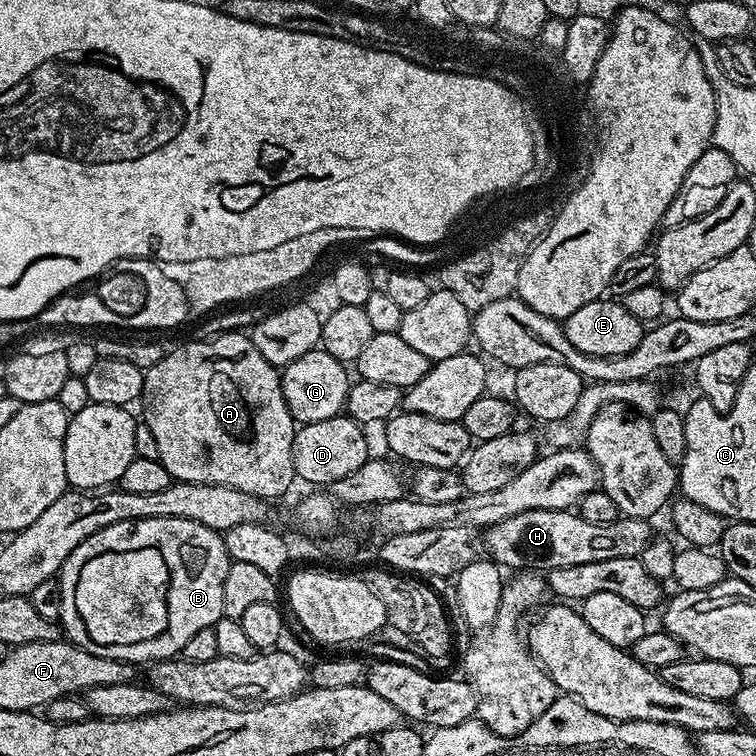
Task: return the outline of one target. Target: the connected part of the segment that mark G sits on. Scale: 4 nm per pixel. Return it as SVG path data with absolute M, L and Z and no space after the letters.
M320 346L302 354L302 358L283 365L280 372L282 394L297 425L326 422L326 418L334 418L345 411L350 379L348 380L348 372L344 368L347 368L345 361L334 358L334 354L324 351Z

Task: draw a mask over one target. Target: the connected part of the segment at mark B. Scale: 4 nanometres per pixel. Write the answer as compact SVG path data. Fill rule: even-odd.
M142 518L106 526L90 534L86 542L79 544L70 554L70 558L66 558L66 562L60 567L58 579L62 590L62 614L59 623L62 625L63 635L90 654L124 660L135 666L142 664L151 666L157 660L179 657L186 642L190 642L190 638L194 638L198 630L213 628L225 615L222 610L222 586L226 586L226 570L229 563L223 535L186 518ZM108 538L116 542L116 548L122 548L126 544L138 546L142 542L150 544L150 571L158 573L159 587L166 594L166 598L162 599L170 606L170 624L172 624L172 628L168 628L164 638L162 636L158 638L160 640L158 644L150 640L152 636L138 640L138 646L116 646L106 640L96 640L92 636L88 638L86 628L82 626L82 610L80 606L72 606L72 594L76 584L80 582L78 578L82 572L82 560L88 560L90 556L106 550Z

